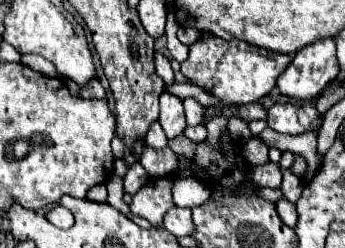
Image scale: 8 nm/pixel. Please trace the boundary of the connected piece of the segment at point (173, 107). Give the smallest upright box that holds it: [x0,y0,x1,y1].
[160,91,186,139]

